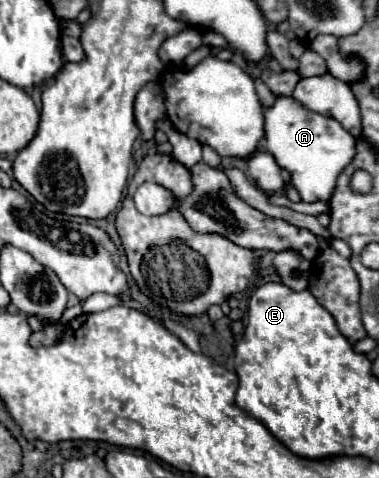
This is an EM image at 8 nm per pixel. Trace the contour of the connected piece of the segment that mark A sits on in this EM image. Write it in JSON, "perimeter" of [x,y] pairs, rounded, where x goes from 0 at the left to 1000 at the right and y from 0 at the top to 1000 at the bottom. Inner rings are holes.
{"perimeter":[[[728,201],[728,213],[697,230],[702,247],[702,314],[734,331],[734,347],[765,360],[770,389],[786,397],[802,423],[865,423],[892,364],[923,343],[939,322],[939,289],[902,268],[881,247],[807,230],[770,201]]]}

